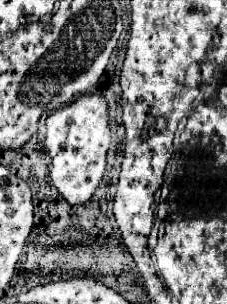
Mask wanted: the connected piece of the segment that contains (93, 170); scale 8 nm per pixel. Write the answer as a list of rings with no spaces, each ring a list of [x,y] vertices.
[[[85,94],[47,118],[45,150],[51,156],[51,182],[71,206],[87,204],[103,178],[111,142],[107,120],[107,102],[101,94]]]

